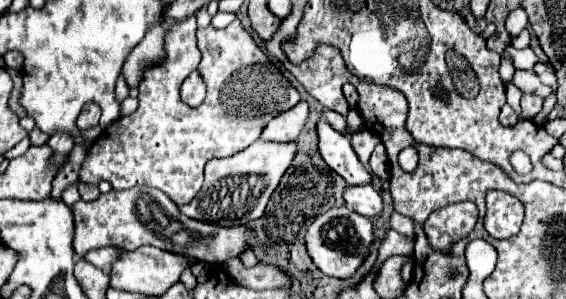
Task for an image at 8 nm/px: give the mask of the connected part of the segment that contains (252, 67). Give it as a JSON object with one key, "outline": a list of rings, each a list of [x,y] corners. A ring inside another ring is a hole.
{"outline":[[[195,16],[175,22],[167,30],[165,58],[155,66],[147,66],[145,72],[141,74],[137,110],[129,116],[117,118],[93,142],[93,146],[89,148],[89,152],[81,164],[81,170],[79,170],[81,182],[97,186],[101,180],[107,180],[115,190],[129,190],[133,186],[153,186],[153,188],[159,188],[161,192],[165,192],[175,204],[183,206],[183,204],[191,202],[195,198],[195,194],[201,190],[203,166],[207,160],[231,156],[231,154],[245,150],[249,144],[259,140],[259,136],[261,136],[263,128],[269,124],[269,120],[273,120],[281,112],[293,108],[301,100],[299,92],[279,72],[279,68],[269,62],[267,54],[255,44],[253,36],[241,26],[239,20],[231,22],[223,30],[215,30],[213,26],[197,30],[197,42],[195,42],[195,30],[197,30]],[[195,66],[199,66],[199,72],[207,84],[207,98],[203,100],[201,106],[191,108],[181,102],[179,86],[185,80],[185,76],[189,76],[189,72],[195,70]]]}

